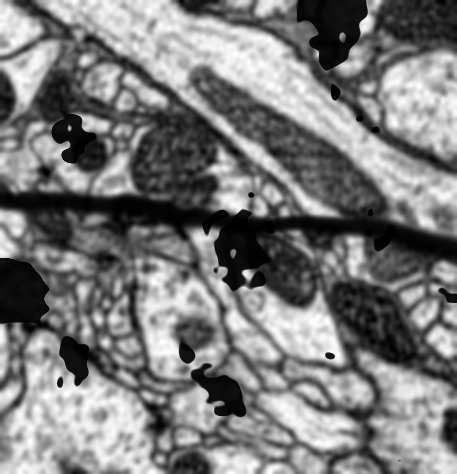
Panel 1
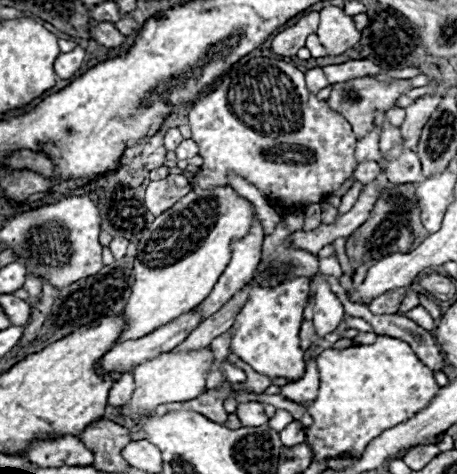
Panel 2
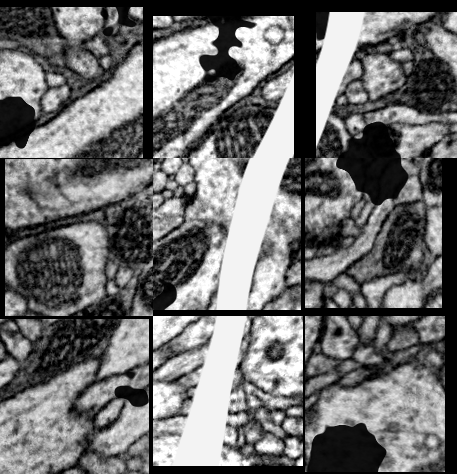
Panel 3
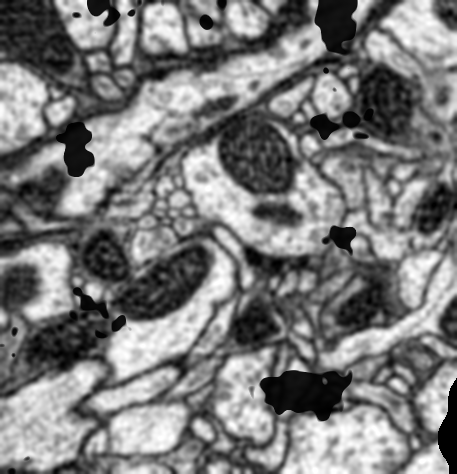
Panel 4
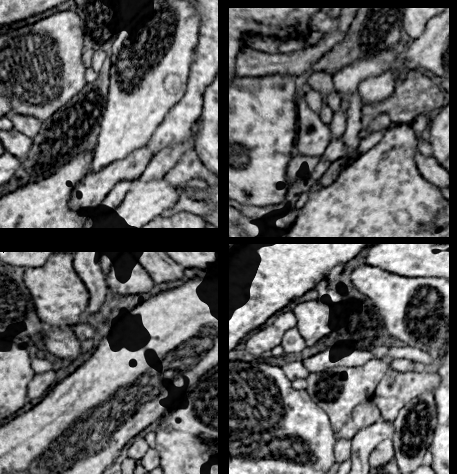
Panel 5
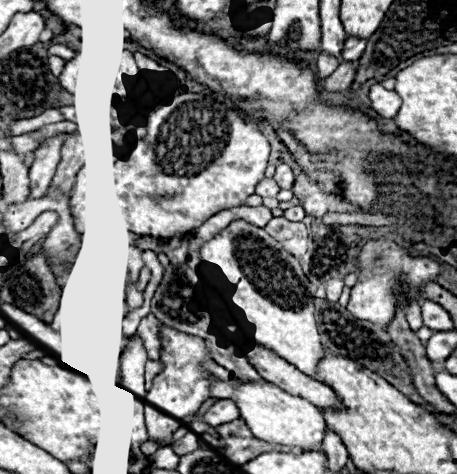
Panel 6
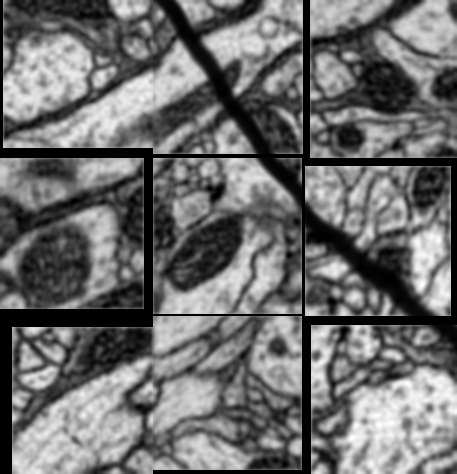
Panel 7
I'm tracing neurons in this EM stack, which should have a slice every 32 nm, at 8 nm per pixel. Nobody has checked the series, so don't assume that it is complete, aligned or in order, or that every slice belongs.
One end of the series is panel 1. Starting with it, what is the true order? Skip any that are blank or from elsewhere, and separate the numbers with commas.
1, 5, 3, 7, 2, 4, 6

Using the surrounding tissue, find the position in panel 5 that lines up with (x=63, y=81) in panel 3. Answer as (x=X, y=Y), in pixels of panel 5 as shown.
(x=48, y=366)

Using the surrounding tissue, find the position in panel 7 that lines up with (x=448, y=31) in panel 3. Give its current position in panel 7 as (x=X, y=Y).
(x=398, y=38)

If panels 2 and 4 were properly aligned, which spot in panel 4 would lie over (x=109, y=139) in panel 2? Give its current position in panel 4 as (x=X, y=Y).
(x=97, y=187)

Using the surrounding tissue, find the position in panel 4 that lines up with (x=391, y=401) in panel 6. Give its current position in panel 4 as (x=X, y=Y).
(x=36, y=395)

